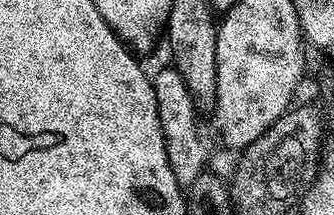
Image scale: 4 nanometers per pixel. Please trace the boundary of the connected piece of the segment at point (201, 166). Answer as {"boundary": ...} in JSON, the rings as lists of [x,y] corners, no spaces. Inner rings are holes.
{"boundary":[[[174,68],[159,70],[153,74],[153,81],[163,135],[167,140],[169,162],[180,186],[190,188],[193,180],[197,180],[197,176],[201,176],[208,169],[207,161],[211,158],[211,146],[207,143],[207,134],[199,123],[200,111],[179,70]]]}

